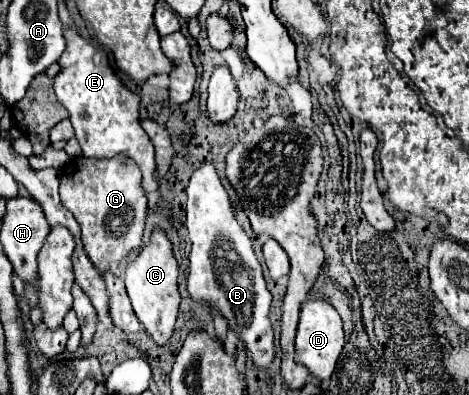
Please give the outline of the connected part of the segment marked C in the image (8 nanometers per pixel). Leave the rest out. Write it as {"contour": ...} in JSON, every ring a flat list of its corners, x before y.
{"contour":[[164,230,152,232,152,242,124,270,124,280,126,280,126,292,130,296,138,320,144,324,146,332,152,336,156,344,160,346,166,344,174,332,180,292,178,292,178,262,172,254,172,244]]}

